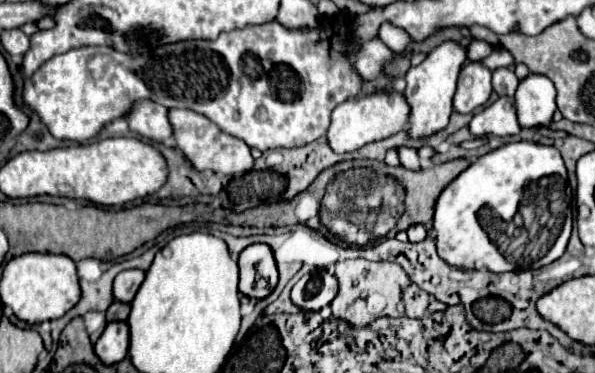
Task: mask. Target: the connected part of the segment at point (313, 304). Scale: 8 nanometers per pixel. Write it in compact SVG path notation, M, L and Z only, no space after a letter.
M316 269L312 273L306 273L292 287L292 301L300 309L320 311L324 305L332 303L336 293L338 293L336 275L328 273L328 269Z

